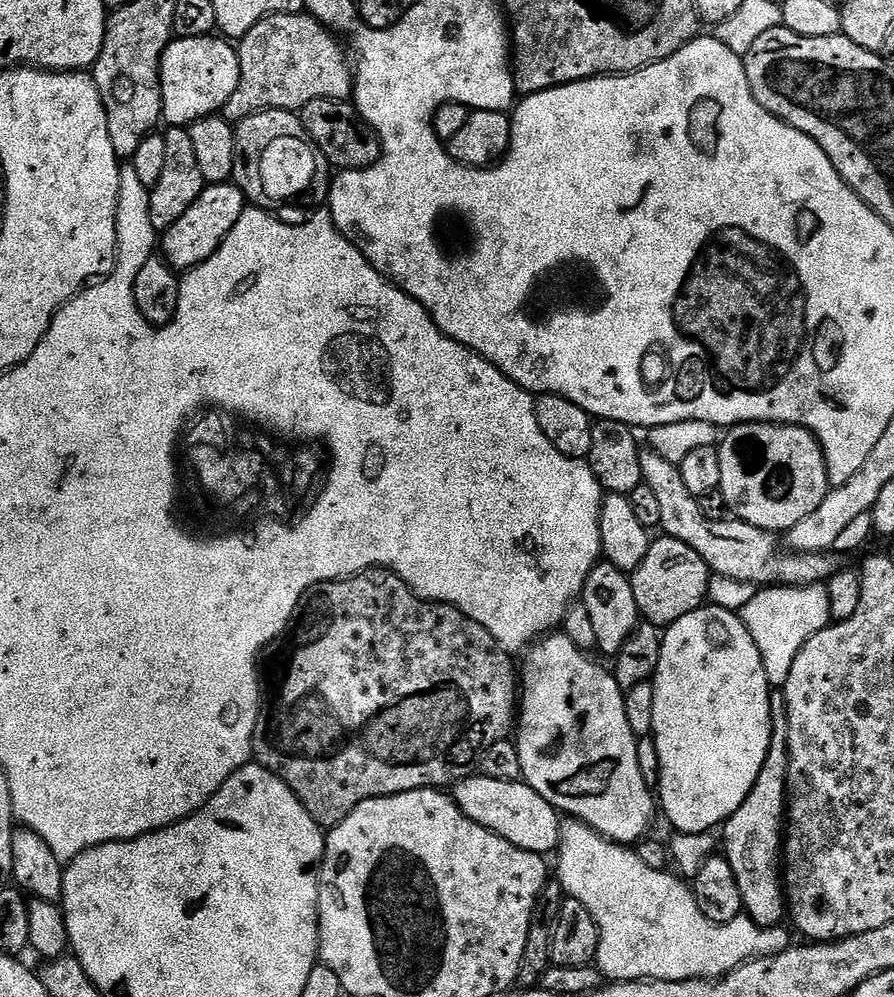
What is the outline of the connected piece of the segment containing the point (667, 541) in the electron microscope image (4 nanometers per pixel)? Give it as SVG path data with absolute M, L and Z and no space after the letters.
M657 535L652 541L650 550L646 550L646 558L642 558L642 566L630 573L634 602L638 602L641 617L663 630L678 622L678 618L686 618L694 610L705 607L708 600L708 583L714 578L708 571L706 562L686 542L678 542L673 536Z

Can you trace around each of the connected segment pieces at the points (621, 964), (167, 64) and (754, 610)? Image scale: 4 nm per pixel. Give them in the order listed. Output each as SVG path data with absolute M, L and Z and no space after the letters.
M568 818L561 823L559 856L560 885L571 899L582 902L582 906L590 910L598 926L600 945L594 964L609 981L719 978L727 972L733 972L739 964L745 964L747 960L755 960L757 956L770 956L789 947L790 940L783 932L785 929L780 926L765 930L747 918L729 924L710 922L706 914L698 910L696 895L687 883L683 884L678 877L672 876L671 871L663 872L646 866L639 851L599 836L581 820Z
M216 34L173 39L160 63L163 123L173 128L187 128L195 120L217 115L230 102L230 94L238 90L239 77L240 54L227 39Z
M824 584L761 587L738 615L746 630L750 630L758 654L762 654L762 667L766 670L769 685L776 690L783 689L786 678L790 678L790 666L794 666L798 650L802 650L814 634L829 627L832 620L830 598Z

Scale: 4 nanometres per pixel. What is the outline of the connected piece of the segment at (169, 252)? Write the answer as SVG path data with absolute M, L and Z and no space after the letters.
M234 182L226 184L209 184L202 190L198 202L174 222L174 226L163 229L164 252L163 259L167 260L171 268L177 270L191 270L199 264L205 264L210 257L222 246L226 234L234 230L238 218L242 218L246 201L242 190Z

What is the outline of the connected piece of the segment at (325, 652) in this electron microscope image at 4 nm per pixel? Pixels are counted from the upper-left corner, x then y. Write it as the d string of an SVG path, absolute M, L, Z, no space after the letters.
M367 568L365 572L358 573L357 576L346 576L342 580L327 580L321 584L316 584L307 592L298 602L298 606L292 615L292 622L288 626L286 633L286 641L292 647L292 653L288 656L288 665L284 668L284 677L280 680L280 689L276 692L276 704L267 705L267 715L263 717L262 723L257 727L256 736L252 739L252 750L254 753L255 763L261 764L263 768L270 769L279 780L286 782L286 786L290 786L290 790L298 798L298 802L302 802L302 806L306 806L306 810L311 814L316 823L325 830L331 830L337 824L342 823L348 815L362 802L373 800L379 796L393 796L394 794L402 794L410 790L418 790L419 788L435 788L437 790L447 789L449 786L455 786L460 781L465 780L467 776L473 775L479 769L480 755L490 746L494 746L494 742L509 739L510 733L513 731L514 725L518 720L518 672L512 669L513 657L504 651L504 648L498 643L493 636L487 632L481 624L474 622L466 614L462 614L462 610L458 610L452 604L437 604L434 600L423 600L422 597L416 595L407 582L398 574L394 574L390 568Z

